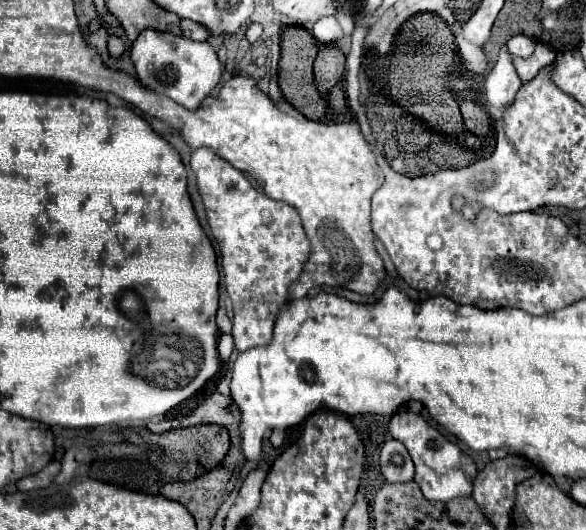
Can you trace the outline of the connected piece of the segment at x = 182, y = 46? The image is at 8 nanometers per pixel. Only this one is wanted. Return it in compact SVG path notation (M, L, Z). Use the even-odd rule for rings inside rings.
M145 29L145 33L141 33L137 41L133 41L129 57L135 65L137 79L143 87L167 95L169 99L191 111L197 109L201 101L215 89L222 75L217 53L207 41L199 43L155 29Z

